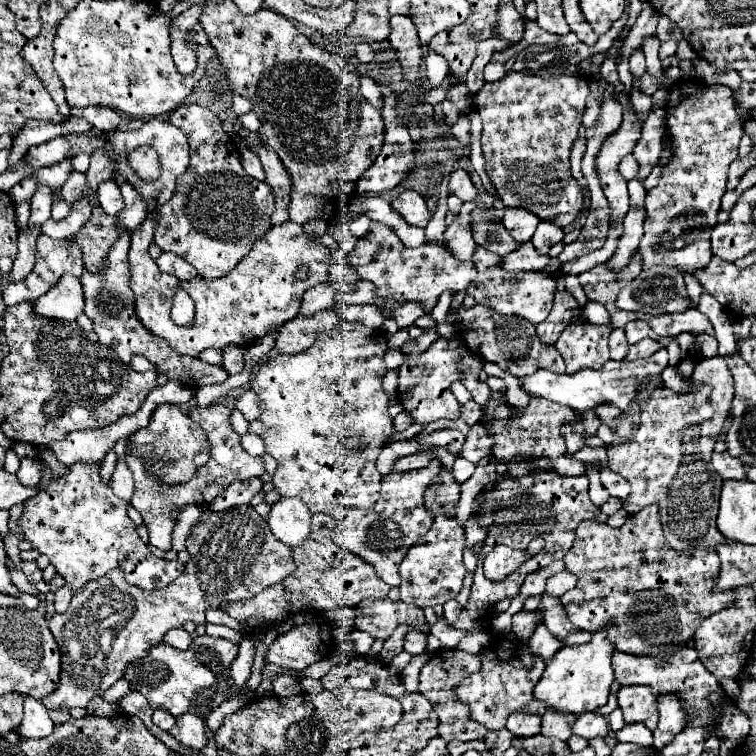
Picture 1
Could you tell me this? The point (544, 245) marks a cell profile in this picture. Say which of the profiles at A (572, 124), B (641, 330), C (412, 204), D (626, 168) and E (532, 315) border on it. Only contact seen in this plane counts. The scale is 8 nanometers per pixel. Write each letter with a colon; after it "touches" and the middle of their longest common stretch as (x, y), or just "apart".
A: touches (553, 223)
B: apart
C: apart
D: apart
E: apart

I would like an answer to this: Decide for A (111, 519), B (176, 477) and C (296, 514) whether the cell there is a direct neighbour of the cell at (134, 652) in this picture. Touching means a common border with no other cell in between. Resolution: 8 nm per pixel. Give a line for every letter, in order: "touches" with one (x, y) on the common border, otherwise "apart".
A: touches (128, 580)
B: apart
C: touches (274, 535)

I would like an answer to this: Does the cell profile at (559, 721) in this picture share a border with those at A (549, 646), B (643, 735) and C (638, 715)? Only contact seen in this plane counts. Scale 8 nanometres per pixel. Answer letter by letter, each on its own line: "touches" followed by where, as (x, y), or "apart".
A: apart
B: apart
C: apart

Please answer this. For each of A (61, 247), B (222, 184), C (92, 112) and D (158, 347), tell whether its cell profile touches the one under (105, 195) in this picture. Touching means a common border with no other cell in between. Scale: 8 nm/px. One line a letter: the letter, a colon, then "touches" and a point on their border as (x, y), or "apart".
A: apart
B: apart
C: apart
D: touches (121, 199)

